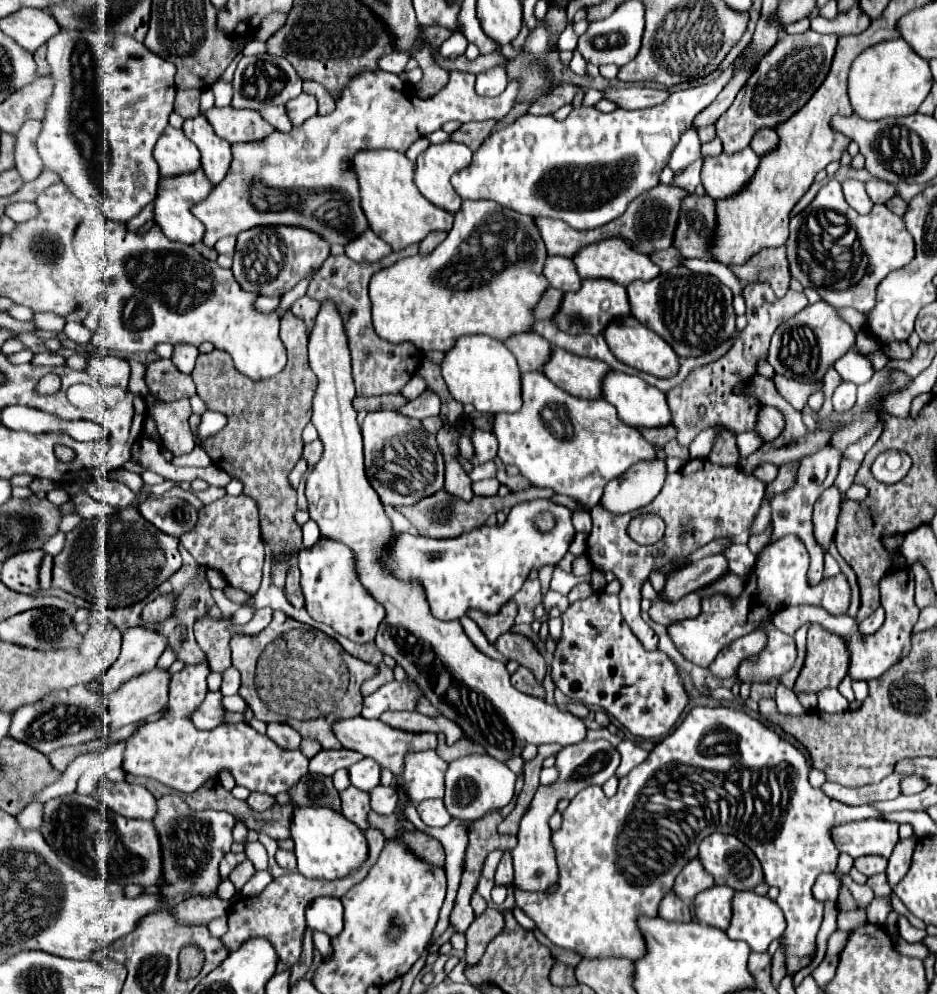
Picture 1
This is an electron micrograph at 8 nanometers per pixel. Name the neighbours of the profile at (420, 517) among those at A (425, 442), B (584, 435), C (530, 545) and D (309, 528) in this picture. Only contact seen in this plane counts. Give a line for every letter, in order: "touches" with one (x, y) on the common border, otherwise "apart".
A: touches (419, 499)
B: touches (545, 488)
C: touches (452, 536)
D: apart

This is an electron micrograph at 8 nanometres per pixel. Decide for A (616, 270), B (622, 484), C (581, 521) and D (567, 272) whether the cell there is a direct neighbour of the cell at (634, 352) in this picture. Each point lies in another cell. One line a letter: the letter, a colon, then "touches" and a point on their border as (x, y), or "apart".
A: apart
B: apart
C: apart
D: apart

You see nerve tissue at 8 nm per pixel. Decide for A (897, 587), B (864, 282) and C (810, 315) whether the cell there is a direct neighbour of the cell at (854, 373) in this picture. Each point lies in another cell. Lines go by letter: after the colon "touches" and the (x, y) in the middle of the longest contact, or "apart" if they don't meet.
A: apart
B: apart
C: touches (842, 356)

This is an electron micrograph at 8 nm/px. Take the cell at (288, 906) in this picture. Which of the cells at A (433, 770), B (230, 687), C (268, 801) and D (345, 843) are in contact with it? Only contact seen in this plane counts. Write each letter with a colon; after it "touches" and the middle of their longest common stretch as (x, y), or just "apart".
A: apart
B: apart
C: apart
D: touches (344, 876)

